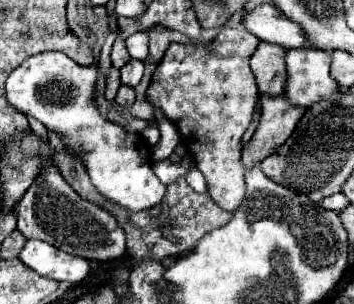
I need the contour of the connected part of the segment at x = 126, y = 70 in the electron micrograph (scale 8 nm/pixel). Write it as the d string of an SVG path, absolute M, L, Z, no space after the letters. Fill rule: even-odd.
M129 60L123 68L121 68L121 82L127 86L137 86L139 80L143 76L143 62L141 60Z

